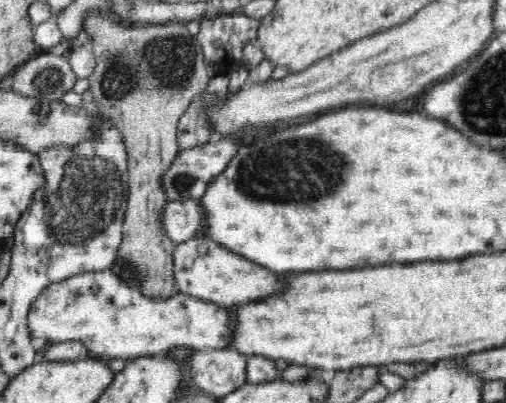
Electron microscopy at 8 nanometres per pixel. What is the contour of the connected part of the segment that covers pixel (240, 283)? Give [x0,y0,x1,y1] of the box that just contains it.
[173,236,280,308]

